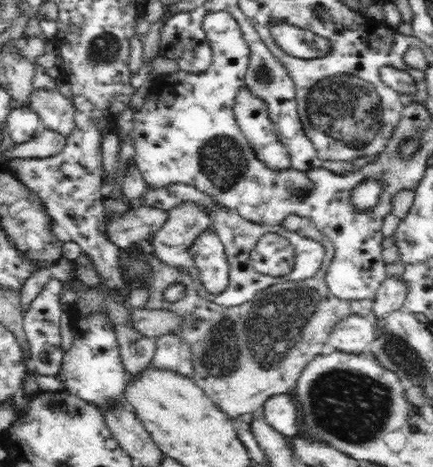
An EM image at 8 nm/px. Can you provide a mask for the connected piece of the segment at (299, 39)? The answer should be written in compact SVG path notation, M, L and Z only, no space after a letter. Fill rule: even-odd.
M273 20L267 24L276 44L297 59L315 59L323 57L329 51L328 41L309 29L303 29L285 20Z

